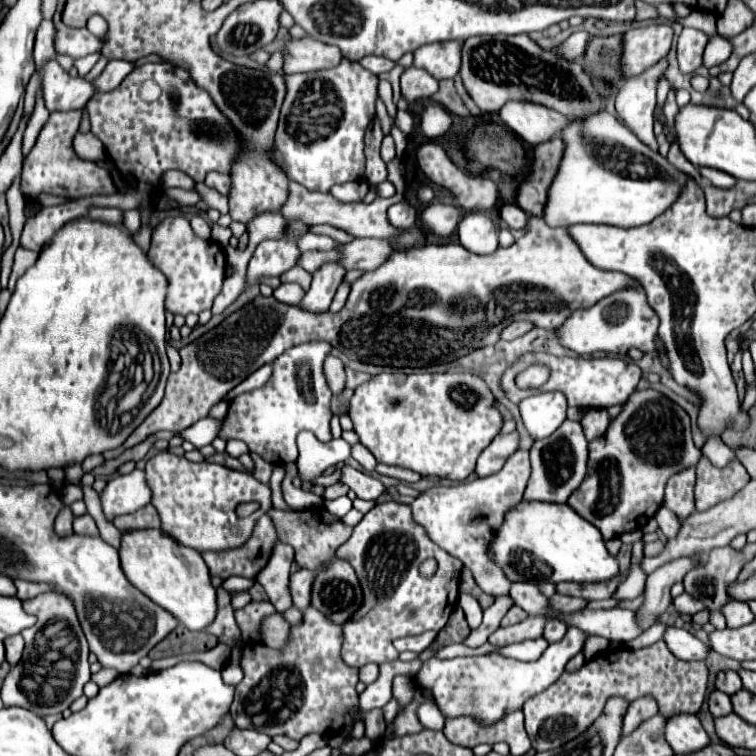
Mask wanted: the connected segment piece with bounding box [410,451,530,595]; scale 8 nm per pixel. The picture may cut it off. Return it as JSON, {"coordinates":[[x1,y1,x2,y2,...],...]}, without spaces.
{"coordinates":[[516,451,494,475,462,483,456,487,436,485,424,491,414,503,410,503,414,521,428,531,430,539,438,547,458,557,474,573,478,587,490,595,508,595,510,591,510,581,504,575,504,571,500,571,500,567,496,567,496,563,492,561,490,547,496,533,500,531,500,523,504,523,504,515,522,501,528,477,530,477,528,451]]}

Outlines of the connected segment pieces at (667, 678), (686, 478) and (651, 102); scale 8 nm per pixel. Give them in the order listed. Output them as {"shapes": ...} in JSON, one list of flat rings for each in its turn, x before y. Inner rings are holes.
{"shapes":[[[656,641,654,645,638,651,614,647,586,661,578,671,564,671,556,683,528,699,528,703,524,703,526,731,536,751,562,747,576,739,576,735,582,735,588,729,588,723,594,723,600,715,604,715,604,707,612,697,622,697,630,705,632,701,650,695,656,699,658,711,664,717,680,713,696,715,704,703,706,687,708,667,702,661,676,659,664,641]],[[690,467,678,475,674,475,666,485,664,507,682,519,688,519,696,511,694,502,694,487,696,482,696,467]],[[662,59,642,75,624,81,622,89,616,97,616,111,628,125,628,129,648,147,656,147,652,123,654,123,654,107,656,107,656,81,666,69,666,61]]]}

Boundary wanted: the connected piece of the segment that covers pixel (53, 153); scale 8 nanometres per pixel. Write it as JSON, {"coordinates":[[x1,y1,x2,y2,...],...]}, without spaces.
{"coordinates":[[54,111,50,113,46,125,42,127,36,145,24,159,24,171,22,171,22,193,24,197,32,199,38,193,50,193,50,195,62,195,70,199,78,197,90,197,98,193,112,193,116,191,110,173,104,167,98,167,92,161,84,161,74,153,72,139,78,133,78,125,82,119,82,111]]}

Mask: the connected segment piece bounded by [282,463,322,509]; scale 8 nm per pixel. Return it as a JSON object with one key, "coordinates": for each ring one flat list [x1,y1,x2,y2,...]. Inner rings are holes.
{"coordinates":[[296,463,284,464,286,469,286,476,284,477,284,483,282,483,282,493,284,493,284,501,288,505,306,505,308,507,316,507,316,505,322,505,322,499,310,491,304,491,300,487,294,487,292,481,297,476,298,471]]}

